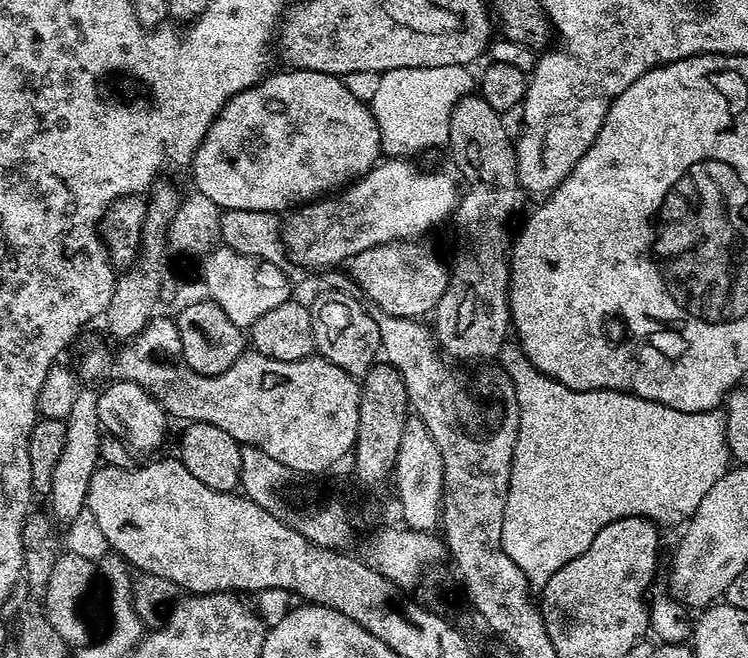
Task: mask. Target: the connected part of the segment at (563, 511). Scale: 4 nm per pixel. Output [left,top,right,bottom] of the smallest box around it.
[498,338,730,590]

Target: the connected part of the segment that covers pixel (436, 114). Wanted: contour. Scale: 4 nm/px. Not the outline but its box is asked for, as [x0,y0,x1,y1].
[370,65,474,158]

